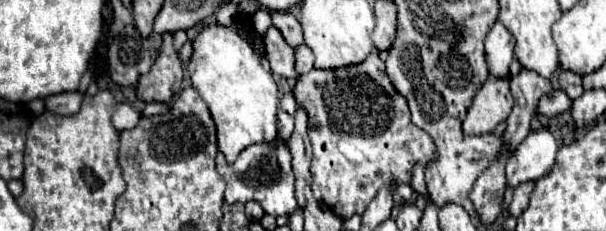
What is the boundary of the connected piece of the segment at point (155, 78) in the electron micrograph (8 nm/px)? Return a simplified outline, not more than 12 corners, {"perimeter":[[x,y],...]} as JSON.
{"perimeter":[[173,35],[137,83],[145,103],[169,103],[181,89],[183,63]]}

